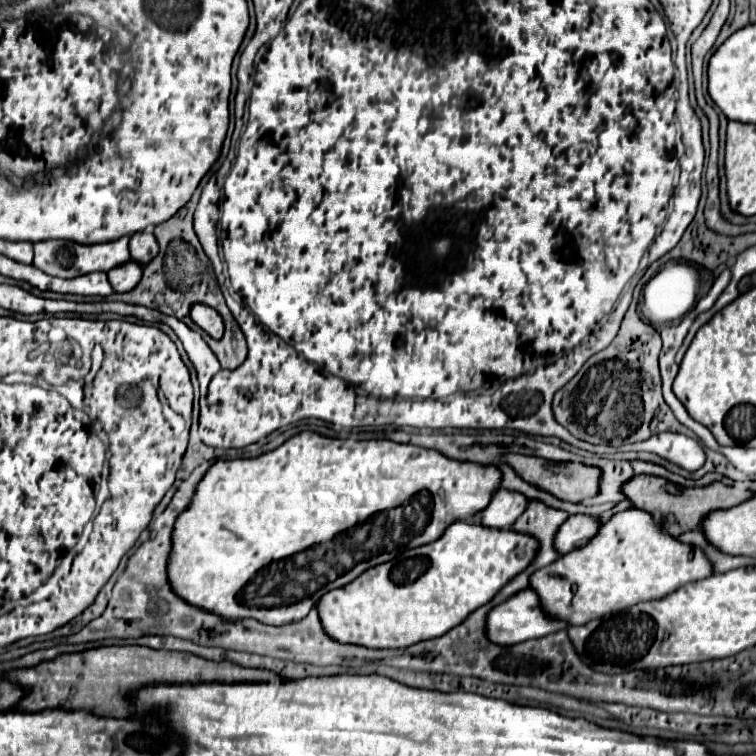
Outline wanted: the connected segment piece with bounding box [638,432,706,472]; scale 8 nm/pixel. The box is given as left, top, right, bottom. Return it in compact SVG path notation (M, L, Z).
M662 432L648 438L646 442L638 442L638 452L640 450L654 452L688 472L700 470L706 462L704 450L700 448L696 440L682 434L674 434L674 432Z

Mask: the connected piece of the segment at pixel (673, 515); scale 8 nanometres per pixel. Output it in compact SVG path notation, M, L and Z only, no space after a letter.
M640 474L640 476L634 476L630 478L630 482L626 482L622 486L622 494L632 502L634 508L638 510L644 510L648 514L652 514L654 518L658 520L664 520L670 516L670 520L664 522L664 530L672 536L680 536L684 532L690 532L690 530L696 530L698 524L702 522L702 518L710 512L710 510L724 510L724 508L732 508L736 506L738 502L744 502L746 498L752 496L752 492L744 490L744 488L730 488L730 486L724 486L720 482L714 482L710 486L704 486L704 488L682 488L682 486L676 486L676 484L670 484L668 480L664 478L658 478L658 476L646 476L646 474Z

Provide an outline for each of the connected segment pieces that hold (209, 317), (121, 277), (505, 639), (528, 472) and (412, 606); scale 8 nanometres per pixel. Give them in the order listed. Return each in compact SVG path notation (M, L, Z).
M194 304L192 310L192 320L196 326L200 326L204 332L208 332L214 340L220 340L222 334L224 334L224 324L222 324L222 318L220 314L210 308L210 306L204 306L204 304Z
M126 262L126 266L122 264L108 272L108 280L114 292L132 290L140 282L140 278L142 278L142 266L138 266L136 262Z
M522 590L522 594L514 594L514 598L508 598L506 602L494 606L490 614L486 616L486 636L494 644L502 646L512 646L518 642L526 642L532 638L542 638L546 634L552 634L556 630L564 630L566 622L550 620L546 614L542 614L542 608L538 606L538 596L534 590Z
M506 452L502 456L502 462L506 462L508 466L514 468L514 472L530 482L532 486L538 486L540 490L550 492L552 496L566 500L566 502L580 502L588 496L598 494L598 480L600 480L600 470L594 466L586 466L580 462L548 462L544 458L536 458L536 456L522 456L522 454L514 454L514 452Z
M454 522L432 544L404 550L394 560L378 564L344 588L326 592L318 602L322 630L336 642L366 648L406 648L422 640L438 638L458 626L536 556L538 542L514 530L484 528L470 522Z

